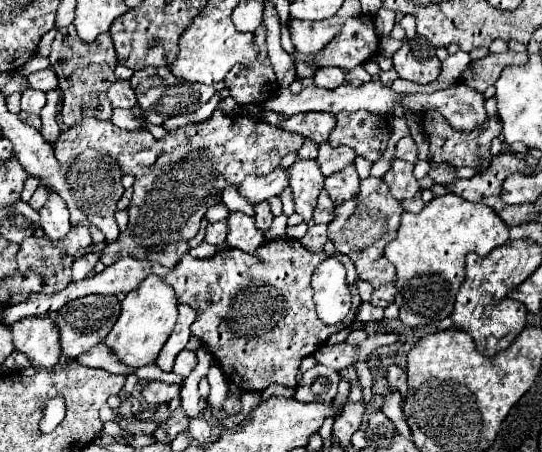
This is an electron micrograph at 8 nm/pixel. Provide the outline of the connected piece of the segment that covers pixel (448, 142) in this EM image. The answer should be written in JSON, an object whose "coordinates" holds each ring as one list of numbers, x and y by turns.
{"coordinates":[[429,112,427,117,424,118,424,130,428,134,428,140,430,140,430,162,434,164,450,164,454,168,462,168,462,166,470,166,470,168,478,168,480,166,480,172,488,170,490,166,490,144,494,138,498,138,502,131,502,122,500,122,500,116,498,114,492,114,488,116,488,120,480,126,480,130,472,130,472,132,456,132,444,117,438,112]]}

